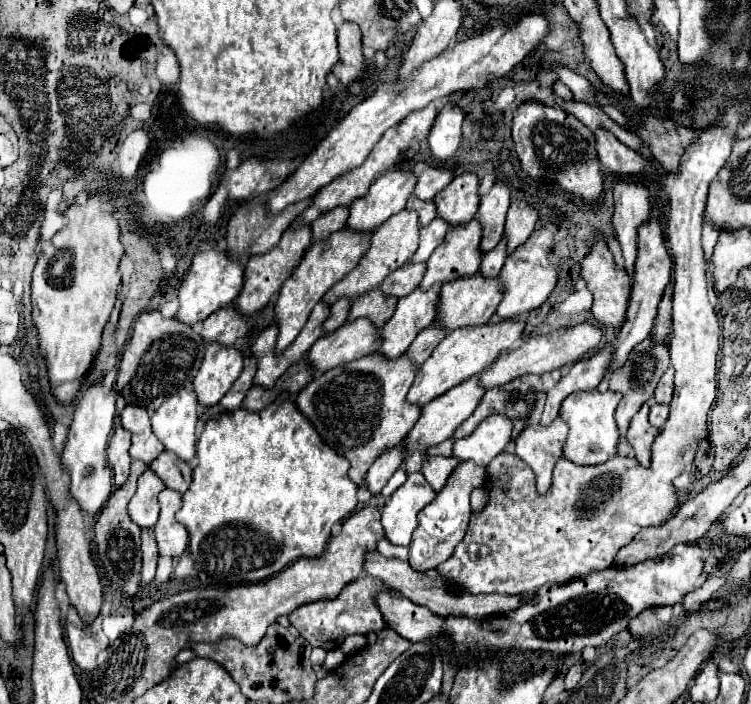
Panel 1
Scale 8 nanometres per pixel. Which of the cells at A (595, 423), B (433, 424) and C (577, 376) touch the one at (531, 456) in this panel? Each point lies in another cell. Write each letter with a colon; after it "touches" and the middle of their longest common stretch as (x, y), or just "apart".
A: touches (566, 435)
B: apart
C: touches (550, 423)

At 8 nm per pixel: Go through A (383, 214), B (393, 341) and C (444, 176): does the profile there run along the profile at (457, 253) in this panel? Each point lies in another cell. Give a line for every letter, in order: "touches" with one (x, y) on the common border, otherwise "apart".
A: apart
B: touches (429, 287)
C: apart

